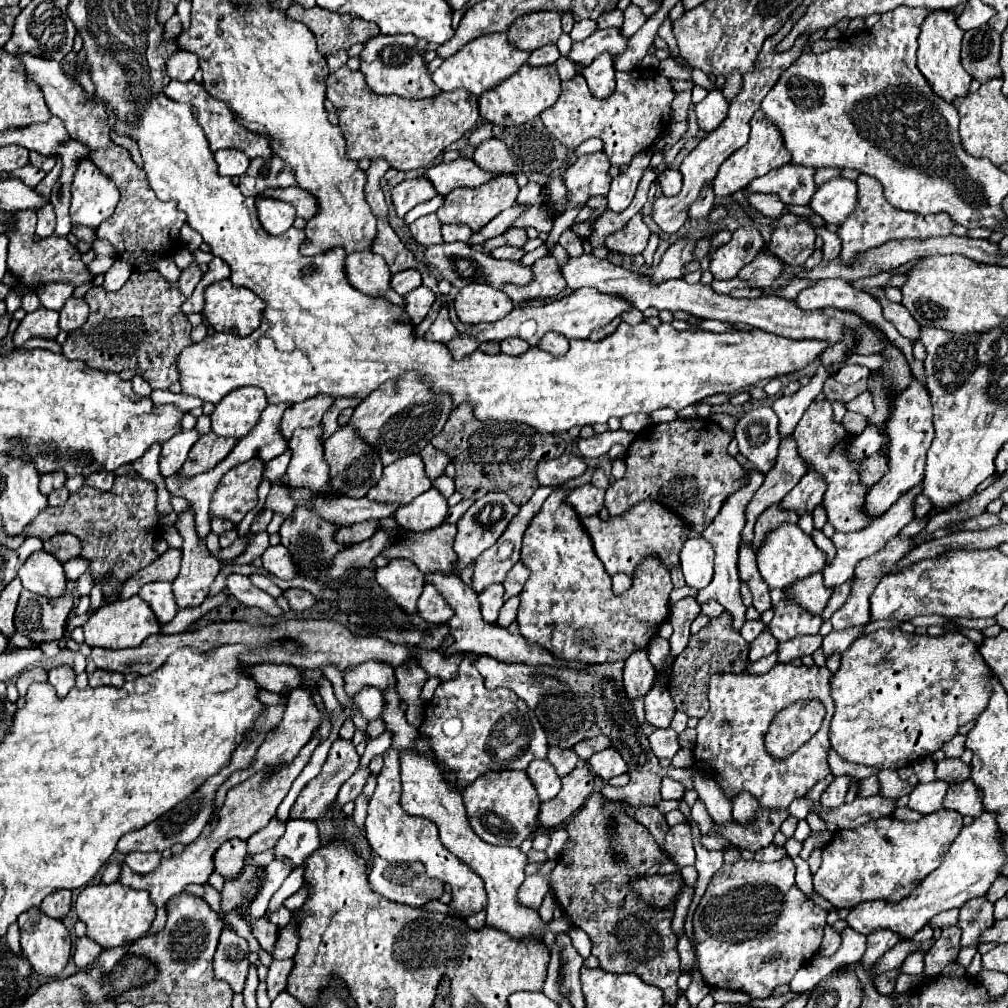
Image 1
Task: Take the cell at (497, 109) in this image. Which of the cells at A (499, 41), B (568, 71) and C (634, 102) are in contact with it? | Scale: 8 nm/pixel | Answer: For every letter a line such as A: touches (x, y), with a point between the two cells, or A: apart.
A: touches (504, 80)
B: touches (557, 73)
C: touches (555, 101)

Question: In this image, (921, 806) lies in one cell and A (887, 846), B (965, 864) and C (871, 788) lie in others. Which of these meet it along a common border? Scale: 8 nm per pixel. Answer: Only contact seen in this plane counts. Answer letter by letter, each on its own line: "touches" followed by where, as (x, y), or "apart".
A: touches (933, 811)
B: apart
C: apart

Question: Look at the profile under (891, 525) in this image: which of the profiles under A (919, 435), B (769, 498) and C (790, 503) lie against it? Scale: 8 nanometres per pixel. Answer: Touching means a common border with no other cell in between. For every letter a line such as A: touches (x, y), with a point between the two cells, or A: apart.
A: touches (898, 499)
B: apart
C: apart

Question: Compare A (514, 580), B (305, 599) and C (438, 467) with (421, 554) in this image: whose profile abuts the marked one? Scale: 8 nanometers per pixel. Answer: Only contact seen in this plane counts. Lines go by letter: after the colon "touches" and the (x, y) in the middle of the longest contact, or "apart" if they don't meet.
A: apart
B: apart
C: apart

